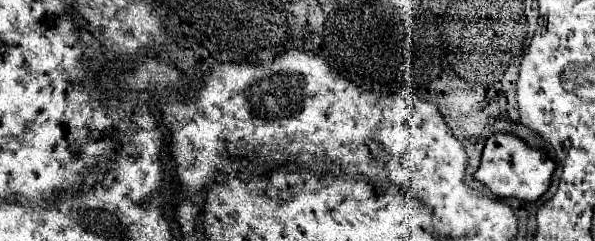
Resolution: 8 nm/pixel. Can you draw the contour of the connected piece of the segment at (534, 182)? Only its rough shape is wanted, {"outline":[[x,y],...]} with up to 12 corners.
{"outline":[[512,134],[486,140],[474,180],[538,200],[554,162]]}

